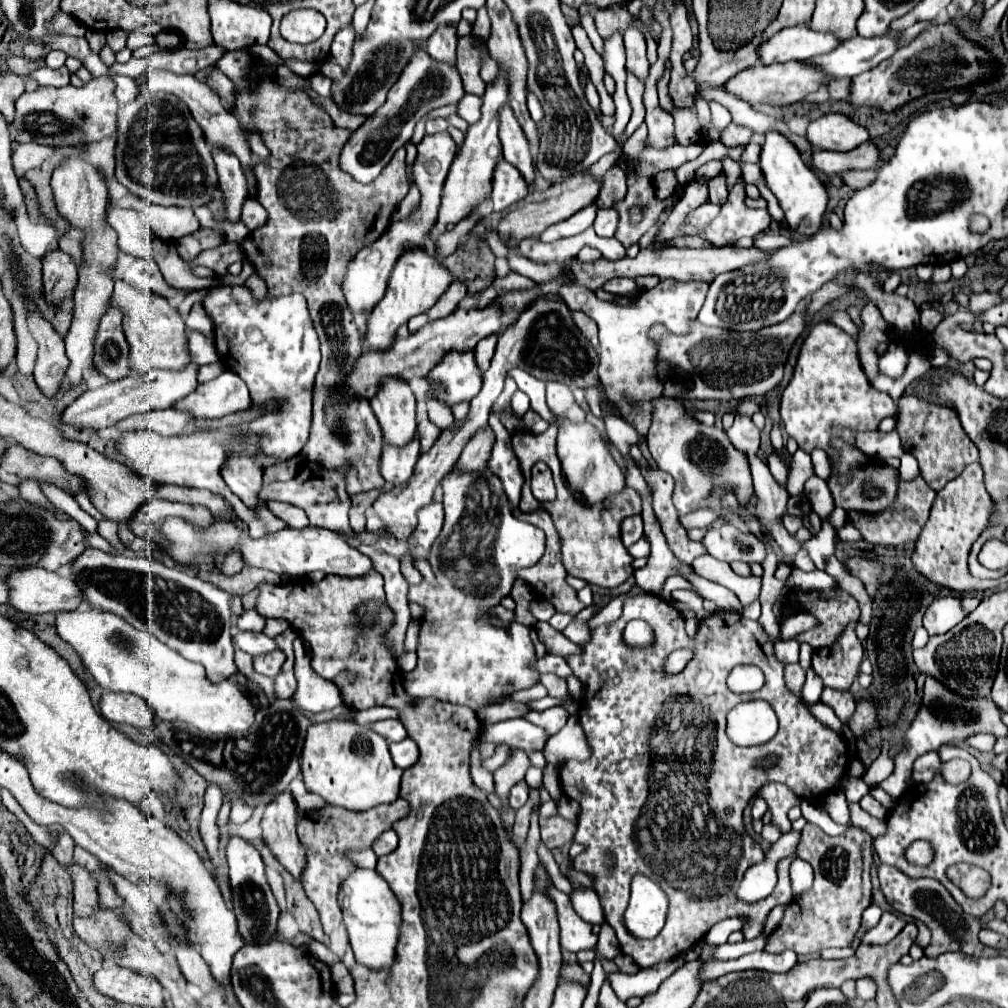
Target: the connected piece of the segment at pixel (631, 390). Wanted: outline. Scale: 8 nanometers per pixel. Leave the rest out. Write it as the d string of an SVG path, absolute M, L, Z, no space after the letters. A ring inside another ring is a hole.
M660 279L660 283L654 289L638 293L626 305L620 305L620 303L598 299L594 291L574 281L568 281L566 285L560 287L560 297L566 301L568 309L584 311L588 317L592 317L598 323L600 329L598 375L606 389L608 401L616 405L620 415L630 425L634 425L634 429L642 437L648 433L652 423L652 413L654 413L652 401L656 397L662 397L664 393L664 385L662 381L658 381L658 371L656 371L658 345L648 337L648 331L650 327L660 323L668 329L668 333L674 335L688 333L690 321L696 319L698 309L702 307L706 289L708 289L706 281Z

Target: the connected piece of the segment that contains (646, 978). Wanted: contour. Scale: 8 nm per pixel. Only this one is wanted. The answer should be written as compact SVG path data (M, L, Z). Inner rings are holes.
M672 959L672 961L660 961L652 967L644 967L638 969L638 973L634 975L614 973L610 975L610 985L616 989L616 995L626 1001L628 997L644 997L646 993L652 993L654 989L658 989L658 985L670 977L670 973L674 969L678 969L684 961L682 959Z

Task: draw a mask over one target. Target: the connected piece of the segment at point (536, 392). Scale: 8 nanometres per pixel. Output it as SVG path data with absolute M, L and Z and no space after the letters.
M520 367L511 369L508 375L518 383L518 389L524 391L524 393L530 397L530 407L532 407L544 421L548 421L550 425L560 427L558 421L556 421L556 415L548 409L548 405L546 405L546 401L544 401L544 383L542 383L542 381L538 381L536 377L532 377L530 373L524 371L524 369L520 369Z

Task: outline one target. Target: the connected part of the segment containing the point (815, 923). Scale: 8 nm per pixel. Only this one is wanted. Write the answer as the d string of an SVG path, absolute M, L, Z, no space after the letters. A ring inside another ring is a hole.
M816 825L804 827L804 845L800 845L800 857L812 865L814 885L802 897L794 899L792 905L786 909L784 919L770 935L766 951L782 953L786 949L792 949L798 955L810 955L826 947L848 947L852 943L864 911L862 843L866 839L868 835L854 825L848 825L848 829L838 837L826 835Z

